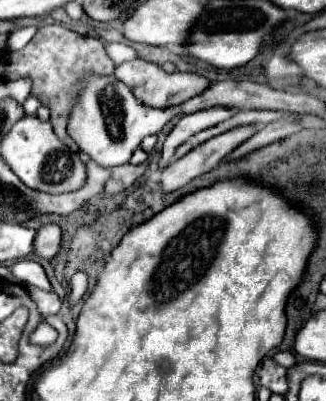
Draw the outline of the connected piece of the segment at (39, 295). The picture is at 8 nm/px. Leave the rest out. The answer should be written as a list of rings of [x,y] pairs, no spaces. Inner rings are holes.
[[[28,287],[28,293],[30,293],[32,301],[38,305],[38,313],[42,317],[56,315],[60,311],[62,301],[58,299],[58,295],[54,291],[40,291],[40,289],[34,289],[34,287]]]

